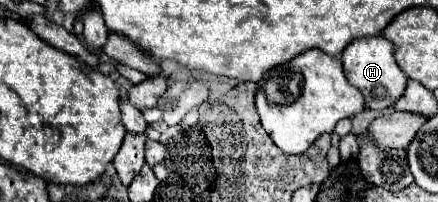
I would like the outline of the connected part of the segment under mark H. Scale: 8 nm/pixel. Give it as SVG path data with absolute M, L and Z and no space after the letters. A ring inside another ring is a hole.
M383 35L351 41L351 45L347 45L347 49L343 51L341 59L343 59L347 79L351 79L351 85L355 85L363 93L365 107L381 111L385 107L395 105L401 99L407 85L407 77L395 63L393 45Z

